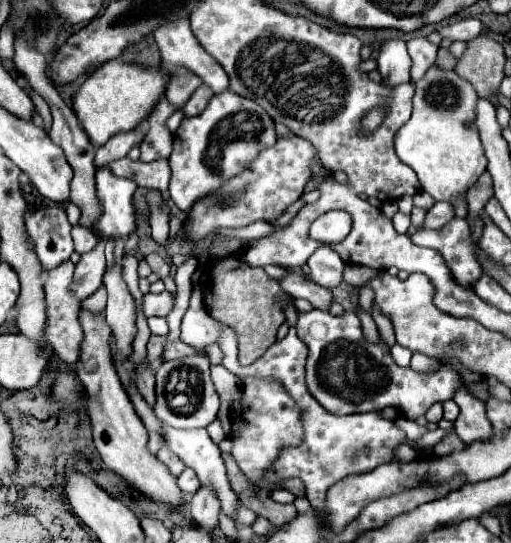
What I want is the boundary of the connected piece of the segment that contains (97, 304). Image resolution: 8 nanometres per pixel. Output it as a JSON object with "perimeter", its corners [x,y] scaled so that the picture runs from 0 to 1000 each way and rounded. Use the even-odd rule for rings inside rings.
{"perimeter":[[[192,534],[180,545],[172,545],[168,552],[160,552],[157,567],[172,571],[172,575],[196,575],[196,571],[204,571],[204,560],[207,560],[207,549],[200,552],[200,534]]]}

